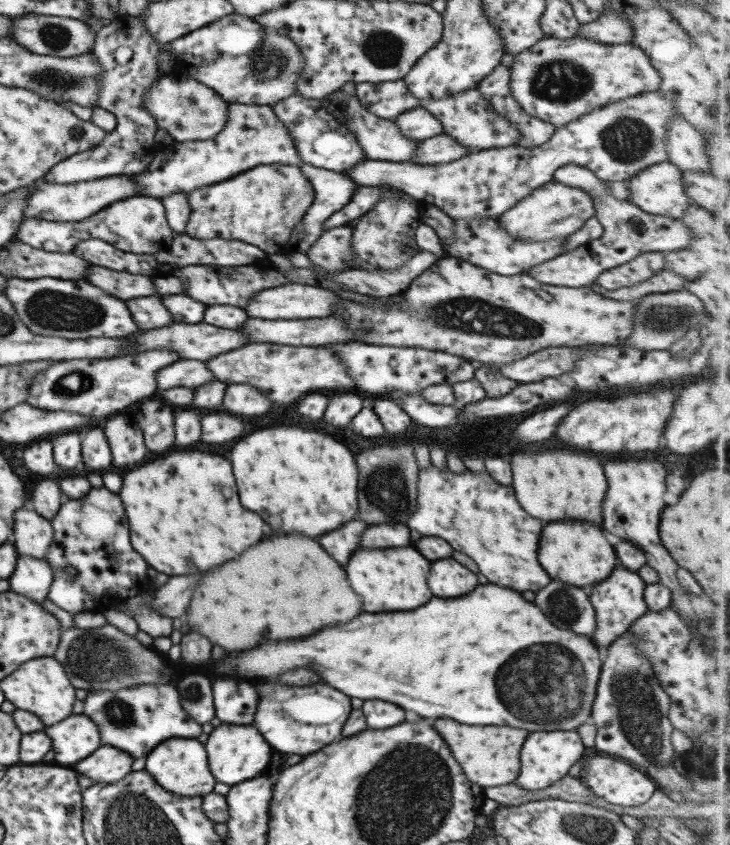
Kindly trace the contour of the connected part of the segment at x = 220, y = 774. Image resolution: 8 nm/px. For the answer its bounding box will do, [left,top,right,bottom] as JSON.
[204,724,271,787]

